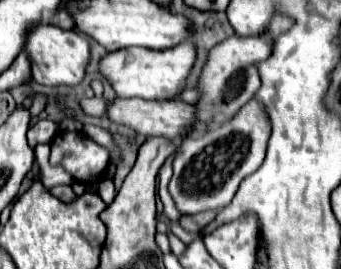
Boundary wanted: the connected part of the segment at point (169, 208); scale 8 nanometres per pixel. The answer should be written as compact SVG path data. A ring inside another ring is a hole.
M159 178L159 196L164 206L164 213L166 216L174 222L179 222L181 215L179 214L179 211L177 210L175 203L173 202L173 199L171 198L171 195L168 191L168 184L165 186L165 190L163 190L163 186L161 186L161 178Z

